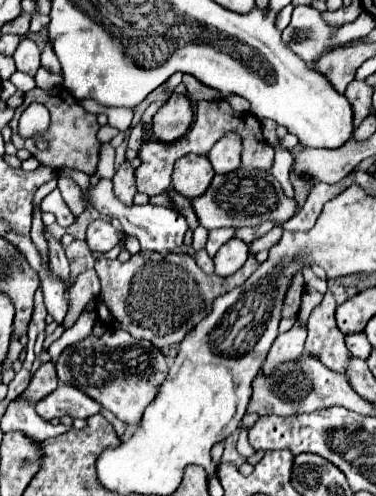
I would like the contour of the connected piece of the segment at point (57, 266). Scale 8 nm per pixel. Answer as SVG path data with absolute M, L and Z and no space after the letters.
M47 235L47 239L49 239L49 259L51 259L49 267L51 267L51 275L55 275L57 279L63 279L63 283L69 285L69 261L65 257L65 251L63 251L59 241L55 241L49 235Z

